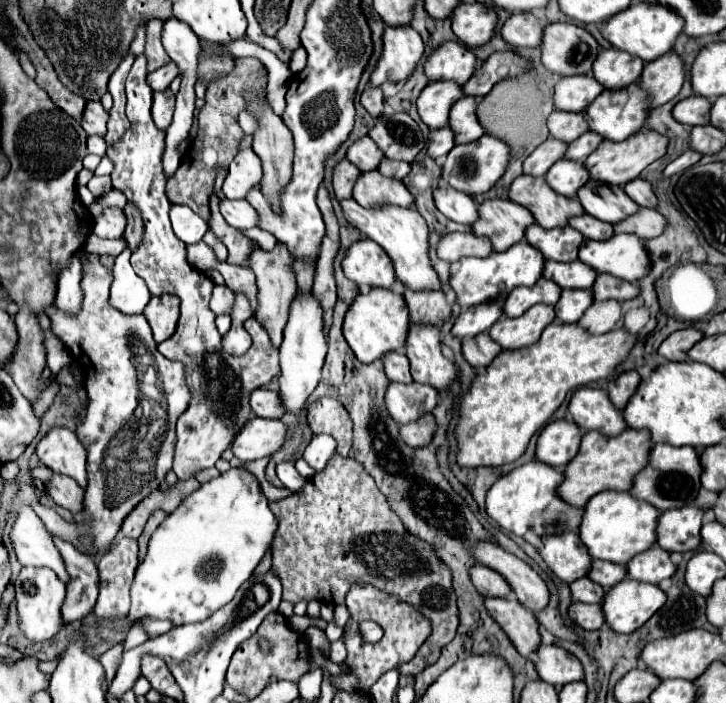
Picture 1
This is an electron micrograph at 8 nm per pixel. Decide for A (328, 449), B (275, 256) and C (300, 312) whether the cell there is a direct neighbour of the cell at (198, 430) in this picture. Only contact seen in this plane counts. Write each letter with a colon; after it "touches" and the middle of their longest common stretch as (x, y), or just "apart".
A: apart
B: touches (266, 332)
C: touches (279, 363)

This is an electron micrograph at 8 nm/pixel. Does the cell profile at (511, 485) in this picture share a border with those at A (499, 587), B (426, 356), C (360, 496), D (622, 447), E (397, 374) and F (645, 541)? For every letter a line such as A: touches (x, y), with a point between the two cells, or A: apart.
A: apart
B: apart
C: apart
D: touches (561, 498)
E: apart
F: touches (581, 519)

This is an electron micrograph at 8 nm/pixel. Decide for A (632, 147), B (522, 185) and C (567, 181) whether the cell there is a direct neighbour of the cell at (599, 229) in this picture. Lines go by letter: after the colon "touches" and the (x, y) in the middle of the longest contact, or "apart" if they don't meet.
A: apart
B: touches (573, 216)
C: apart

